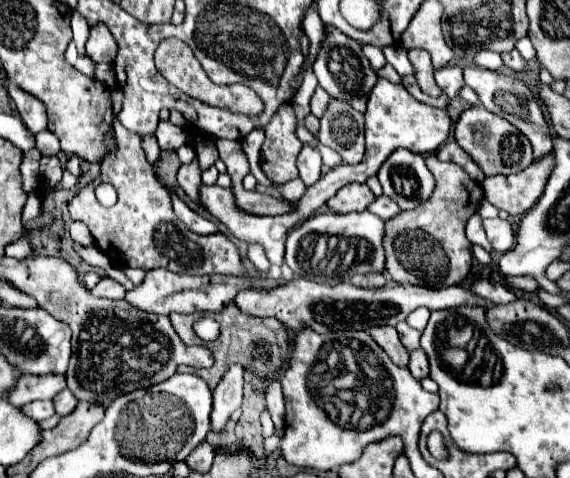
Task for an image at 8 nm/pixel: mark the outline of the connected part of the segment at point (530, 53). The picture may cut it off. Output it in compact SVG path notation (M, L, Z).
M524 36L520 42L516 42L516 50L524 56L524 60L532 60L532 58L536 58L536 52L534 52L532 42L530 42L528 36Z

